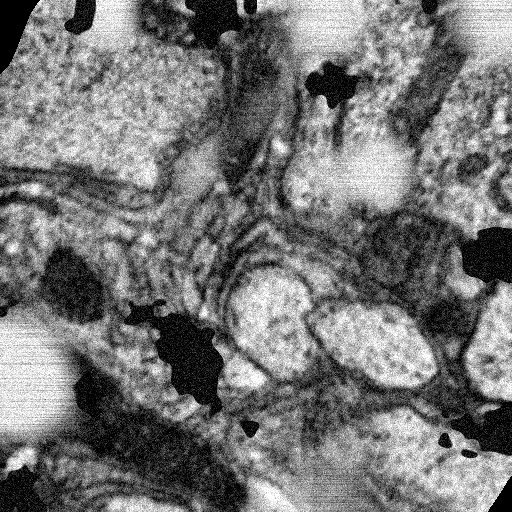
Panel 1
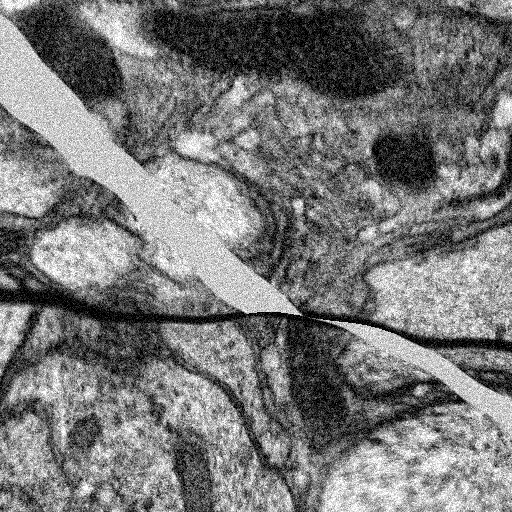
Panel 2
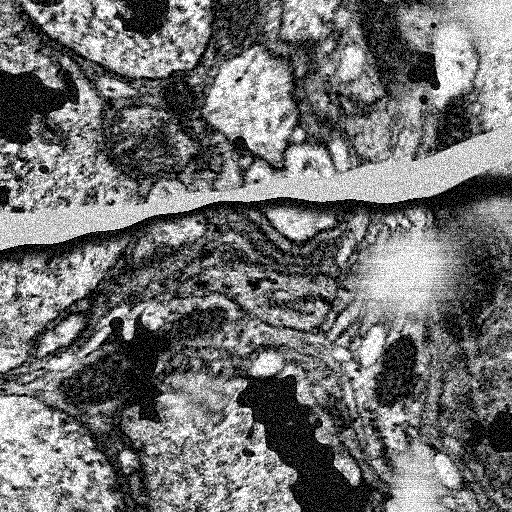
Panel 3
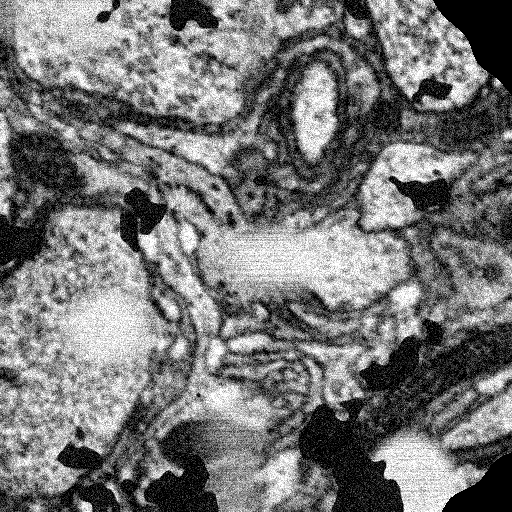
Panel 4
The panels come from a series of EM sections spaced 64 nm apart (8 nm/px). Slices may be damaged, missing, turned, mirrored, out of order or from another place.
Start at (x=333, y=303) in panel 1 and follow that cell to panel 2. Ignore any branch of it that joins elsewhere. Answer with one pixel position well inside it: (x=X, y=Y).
(x=86, y=254)

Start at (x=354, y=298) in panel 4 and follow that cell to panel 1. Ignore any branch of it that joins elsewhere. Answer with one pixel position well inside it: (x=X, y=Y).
(x=266, y=313)

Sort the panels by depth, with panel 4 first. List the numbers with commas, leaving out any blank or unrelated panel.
4, 3, 2, 1

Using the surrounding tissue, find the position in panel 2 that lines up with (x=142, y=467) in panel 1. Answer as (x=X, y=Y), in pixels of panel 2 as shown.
(x=238, y=18)

